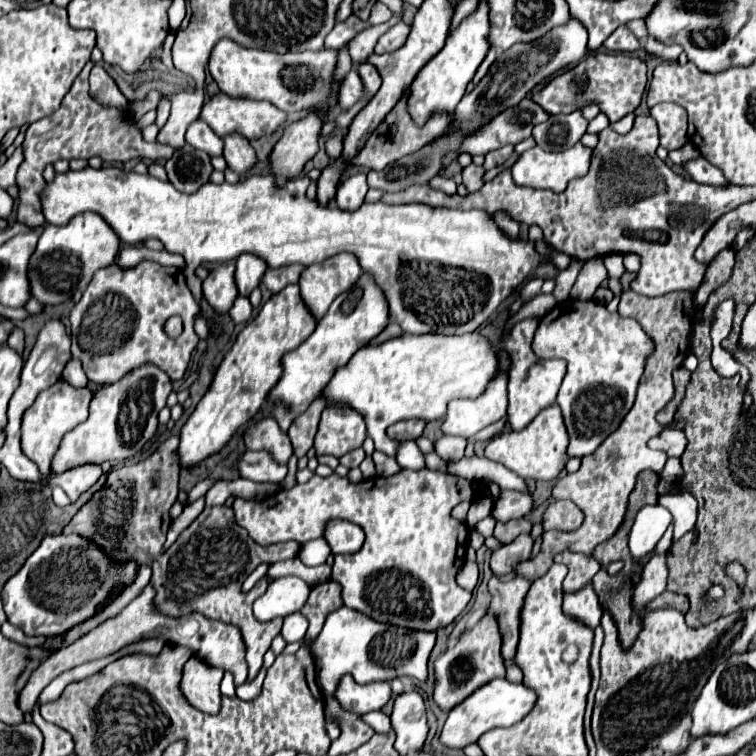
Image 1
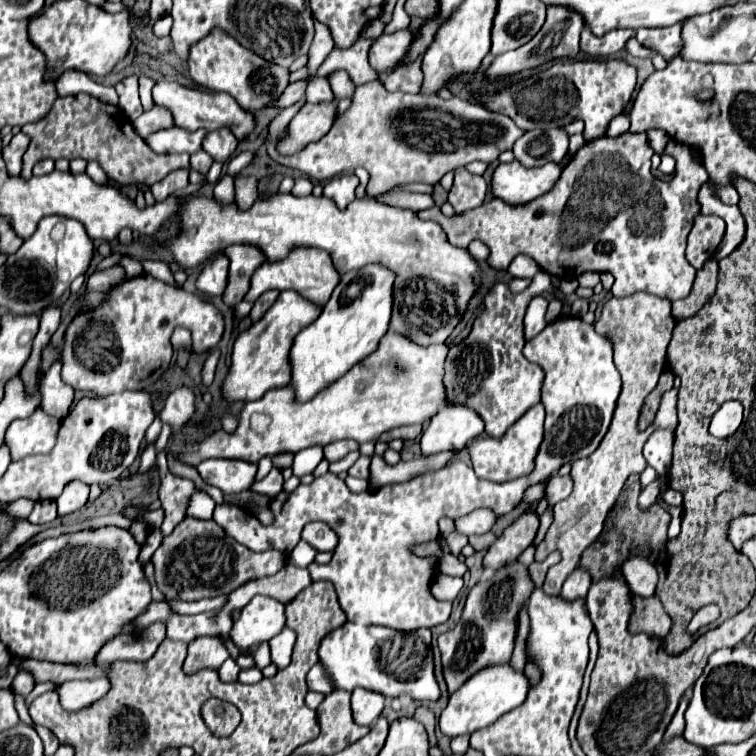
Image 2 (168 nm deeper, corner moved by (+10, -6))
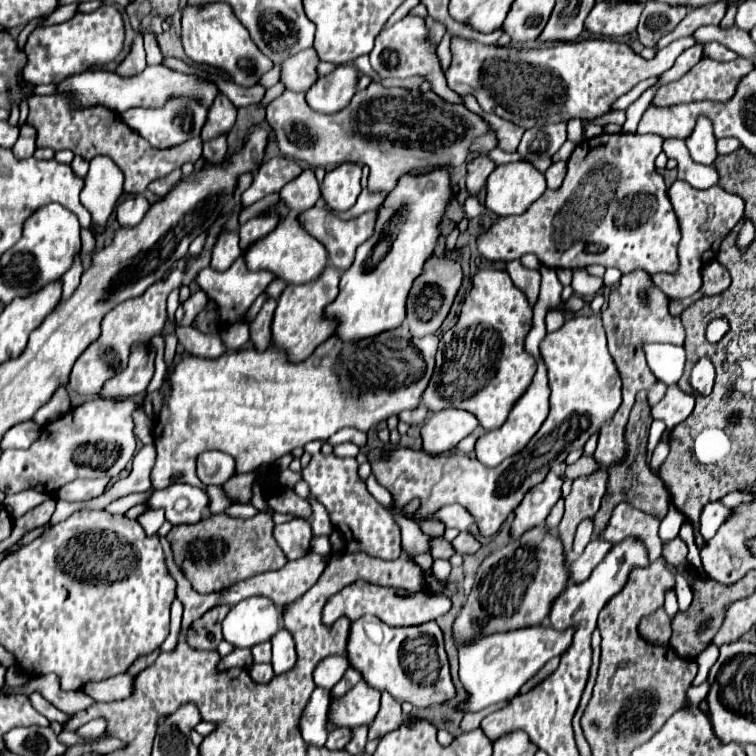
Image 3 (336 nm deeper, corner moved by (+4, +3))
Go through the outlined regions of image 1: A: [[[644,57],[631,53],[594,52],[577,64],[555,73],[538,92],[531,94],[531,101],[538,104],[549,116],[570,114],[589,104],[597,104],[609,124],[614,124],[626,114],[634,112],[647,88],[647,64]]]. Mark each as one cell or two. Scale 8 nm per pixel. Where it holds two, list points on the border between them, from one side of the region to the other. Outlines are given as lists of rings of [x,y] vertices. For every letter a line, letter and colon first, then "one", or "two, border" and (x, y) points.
A: one

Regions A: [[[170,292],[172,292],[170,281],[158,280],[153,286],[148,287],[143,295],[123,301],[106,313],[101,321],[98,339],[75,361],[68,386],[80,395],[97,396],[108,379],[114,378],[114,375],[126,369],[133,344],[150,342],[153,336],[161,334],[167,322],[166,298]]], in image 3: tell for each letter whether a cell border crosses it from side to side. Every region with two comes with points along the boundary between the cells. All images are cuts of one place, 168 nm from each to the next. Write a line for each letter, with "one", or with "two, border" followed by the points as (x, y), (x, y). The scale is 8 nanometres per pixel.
A: one

